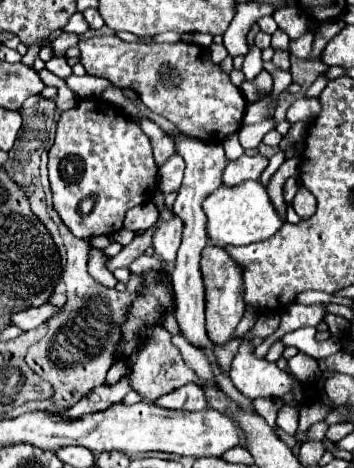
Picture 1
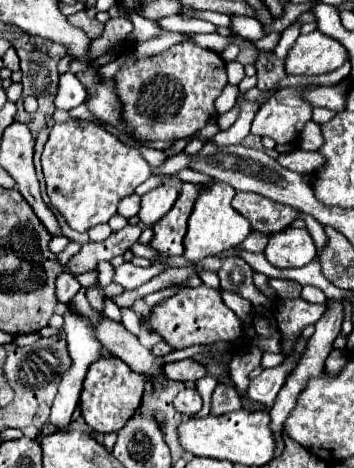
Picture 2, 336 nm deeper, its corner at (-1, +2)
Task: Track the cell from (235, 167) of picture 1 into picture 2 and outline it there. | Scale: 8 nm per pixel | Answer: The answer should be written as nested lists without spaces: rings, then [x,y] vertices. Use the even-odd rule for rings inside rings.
[[[294,150],[290,154],[280,154],[278,156],[280,166],[298,172],[298,174],[312,174],[318,168],[322,168],[322,164],[326,164],[326,158],[320,152],[306,152],[306,150]]]

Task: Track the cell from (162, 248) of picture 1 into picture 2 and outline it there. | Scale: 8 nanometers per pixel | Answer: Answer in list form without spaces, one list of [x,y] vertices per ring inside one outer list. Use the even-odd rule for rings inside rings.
[[[160,184],[158,188],[142,196],[138,218],[144,224],[150,224],[150,226],[156,224],[174,206],[178,194],[180,194],[178,188],[174,188],[172,184]]]

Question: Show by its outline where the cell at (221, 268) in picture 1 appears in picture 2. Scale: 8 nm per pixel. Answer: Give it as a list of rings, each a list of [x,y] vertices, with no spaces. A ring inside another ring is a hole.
[[[218,384],[214,394],[212,394],[210,414],[212,416],[222,416],[226,412],[234,412],[234,410],[240,410],[240,408],[242,408],[242,402],[240,402],[236,390],[226,386],[226,384]]]

